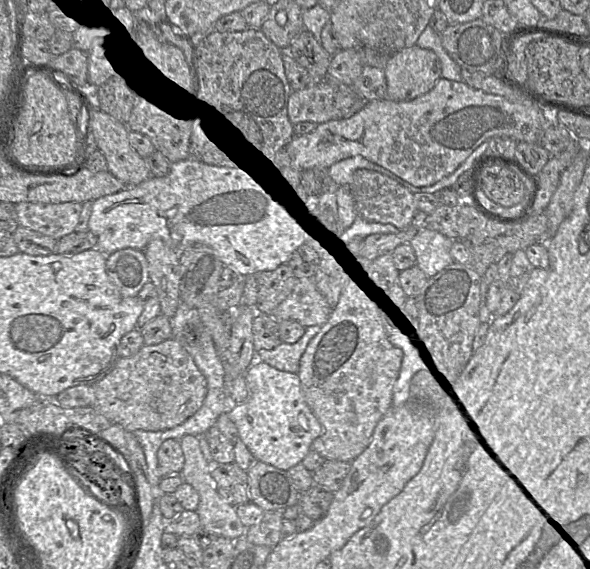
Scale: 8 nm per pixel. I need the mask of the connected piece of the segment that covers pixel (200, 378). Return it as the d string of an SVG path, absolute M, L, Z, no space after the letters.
M173 337L157 345L145 345L133 356L118 358L113 368L92 385L92 407L119 424L126 431L162 431L174 428L194 415L203 405L207 394L207 381L196 366L191 355Z

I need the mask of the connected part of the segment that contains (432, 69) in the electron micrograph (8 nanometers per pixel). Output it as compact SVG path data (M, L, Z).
M417 44L389 56L384 68L387 92L392 101L407 101L429 92L441 78L437 55Z

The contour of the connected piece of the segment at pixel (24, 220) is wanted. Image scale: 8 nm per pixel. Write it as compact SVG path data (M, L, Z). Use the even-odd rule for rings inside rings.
M33 203L15 205L21 227L39 232L55 240L75 232L82 211L82 203Z

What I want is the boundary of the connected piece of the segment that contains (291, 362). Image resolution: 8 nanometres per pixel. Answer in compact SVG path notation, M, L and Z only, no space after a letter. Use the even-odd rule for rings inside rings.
M321 326L306 327L304 335L293 344L280 343L271 350L258 351L262 362L285 372L298 373L300 359L309 342L319 333Z

